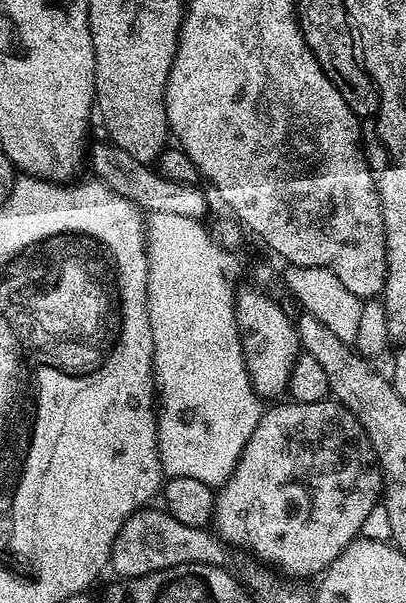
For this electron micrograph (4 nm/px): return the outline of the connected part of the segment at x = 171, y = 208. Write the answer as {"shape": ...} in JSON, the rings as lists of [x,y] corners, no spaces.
{"shape":[[[102,139],[97,146],[90,148],[87,153],[87,165],[93,168],[92,176],[102,181],[115,195],[123,195],[123,199],[132,201],[138,209],[146,214],[162,213],[163,215],[184,215],[187,219],[201,221],[204,213],[209,209],[209,201],[205,193],[197,185],[184,185],[183,183],[171,183],[156,168],[144,165],[136,161],[123,147]]]}

